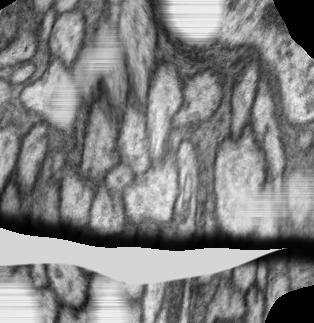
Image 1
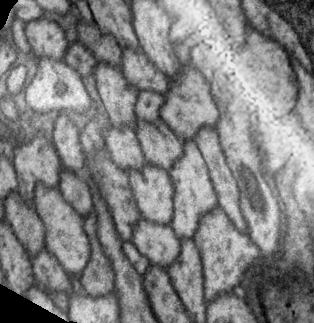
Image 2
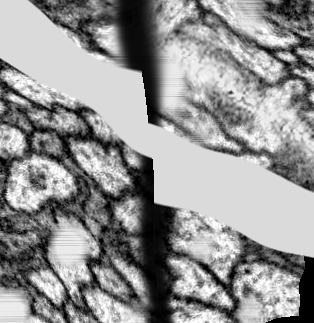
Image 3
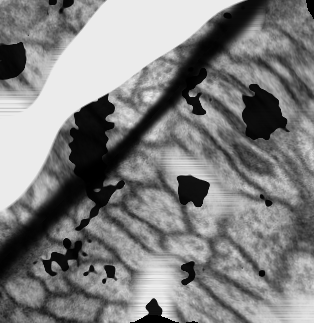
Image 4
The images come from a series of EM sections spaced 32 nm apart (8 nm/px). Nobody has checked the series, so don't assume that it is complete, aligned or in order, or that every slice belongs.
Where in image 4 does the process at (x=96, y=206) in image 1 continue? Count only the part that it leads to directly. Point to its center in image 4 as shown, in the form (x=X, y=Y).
(x=142, y=167)

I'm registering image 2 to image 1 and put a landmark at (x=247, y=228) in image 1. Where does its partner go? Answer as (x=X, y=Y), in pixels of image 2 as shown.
(x=288, y=93)

